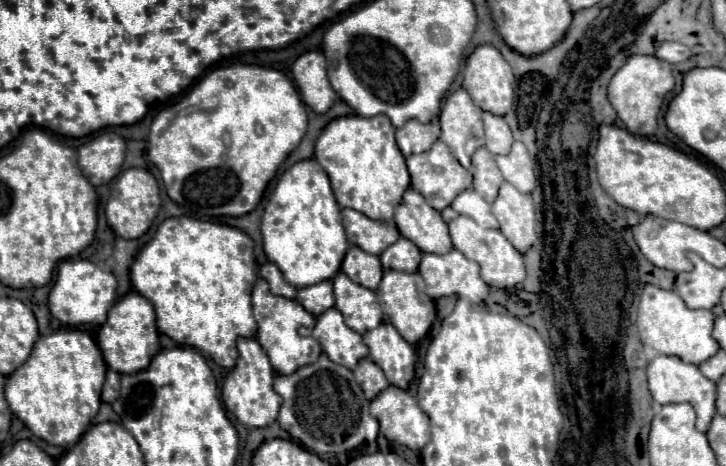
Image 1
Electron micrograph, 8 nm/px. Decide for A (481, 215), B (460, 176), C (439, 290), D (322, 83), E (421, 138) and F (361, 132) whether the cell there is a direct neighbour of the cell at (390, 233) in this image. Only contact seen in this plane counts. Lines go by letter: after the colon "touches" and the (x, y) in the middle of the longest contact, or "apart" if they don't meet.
A: apart
B: apart
C: apart
D: apart
E: apart
F: touches (366, 215)

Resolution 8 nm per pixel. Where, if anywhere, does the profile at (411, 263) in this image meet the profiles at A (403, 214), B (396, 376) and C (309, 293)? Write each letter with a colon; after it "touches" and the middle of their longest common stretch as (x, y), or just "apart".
A: touches (411, 241)
B: apart
C: apart

